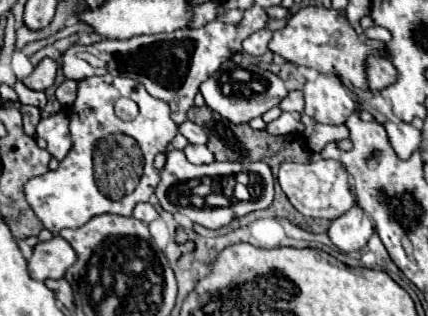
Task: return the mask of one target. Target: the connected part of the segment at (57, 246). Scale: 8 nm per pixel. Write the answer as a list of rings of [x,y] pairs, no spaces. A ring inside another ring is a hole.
[[[59,235],[51,241],[39,241],[33,247],[33,255],[29,259],[29,275],[37,281],[45,279],[61,279],[65,271],[75,263],[77,255],[73,247]]]

